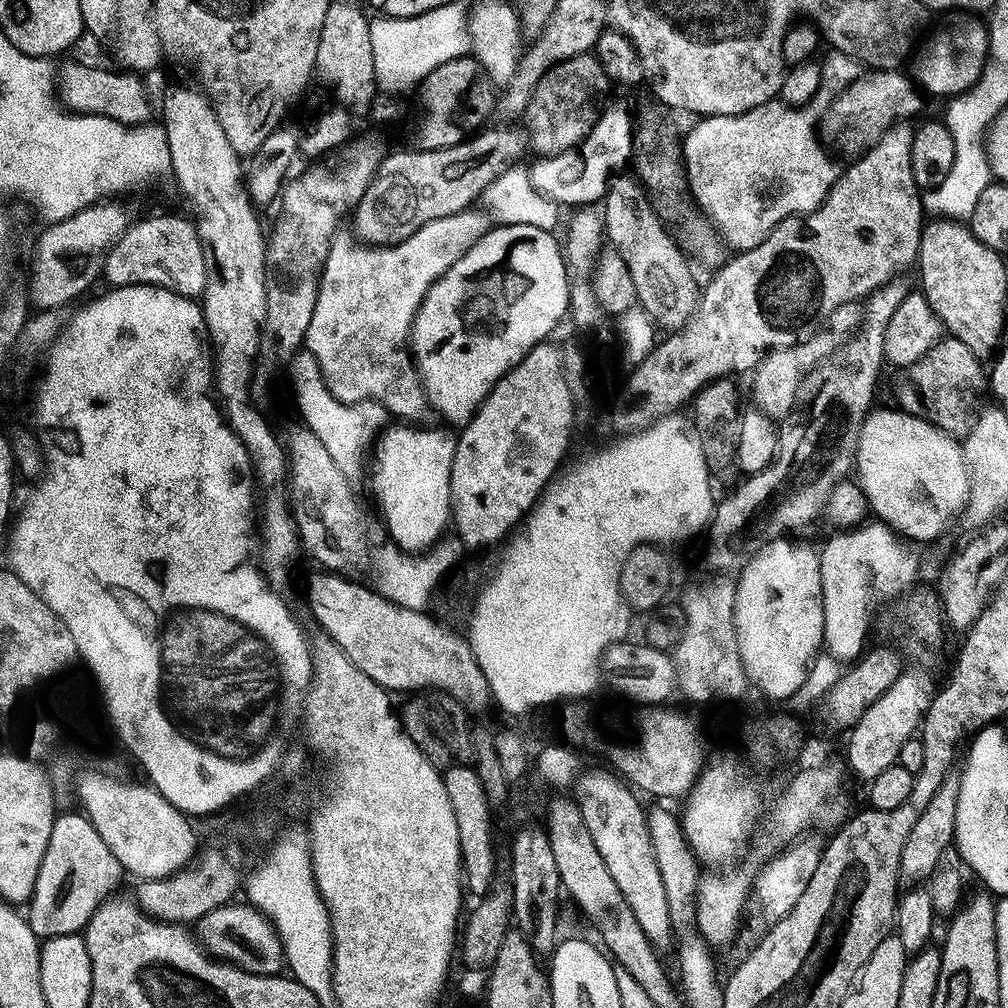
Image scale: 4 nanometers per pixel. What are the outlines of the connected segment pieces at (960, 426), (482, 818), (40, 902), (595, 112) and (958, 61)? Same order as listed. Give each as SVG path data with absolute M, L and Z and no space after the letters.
M941 338L918 362L907 365L904 372L903 411L912 416L929 420L936 428L941 428L949 436L965 438L974 430L980 412L986 407L984 395L990 392L989 377L983 368L981 357L966 346L966 342L951 338Z
M449 766L443 769L446 794L450 798L450 806L454 810L454 822L458 822L458 842L460 843L460 861L462 876L466 888L479 898L493 887L492 875L496 872L496 852L492 849L492 815L494 809L489 804L482 782L478 782L478 774L472 766Z
M61 811L56 816L54 822L54 830L50 830L50 843L46 845L46 854L42 854L42 866L38 866L38 882L34 882L34 890L32 897L28 900L26 905L26 919L30 930L38 938L51 938L53 936L75 936L83 933L84 929L88 927L88 919L93 916L98 910L98 906L103 904L105 900L109 899L117 891L116 888L120 884L120 879L125 879L126 873L124 867L118 862L118 858L114 858L114 854L110 854L110 846L106 846L106 842L102 842L102 834L98 834L98 830L94 830L94 826L88 820L88 817L76 812Z
M591 53L572 56L556 63L539 79L527 110L524 111L524 129L528 134L529 149L537 157L554 156L572 150L594 128L610 81L605 70Z
M972 14L945 16L948 17L936 29L931 29L932 37L928 41L925 39L915 49L910 60L910 76L929 97L932 95L955 98L981 83L980 75L984 72L984 63L989 63L990 60L988 30L985 21Z

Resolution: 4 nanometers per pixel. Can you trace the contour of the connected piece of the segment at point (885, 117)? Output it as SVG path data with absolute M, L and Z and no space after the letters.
M900 70L869 71L837 95L822 119L823 135L826 140L828 135L827 143L833 149L836 147L838 151L852 157L863 154L884 137L890 126L911 121L911 116L919 114L925 97L921 89L902 73Z

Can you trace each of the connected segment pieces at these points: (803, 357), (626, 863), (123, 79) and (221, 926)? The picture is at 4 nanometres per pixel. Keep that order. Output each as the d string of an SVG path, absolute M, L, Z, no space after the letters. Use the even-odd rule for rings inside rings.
M859 303L840 304L828 317L826 327L817 331L815 336L810 336L789 348L777 348L776 351L767 353L764 359L755 365L756 373L752 376L752 396L756 399L755 405L759 411L773 422L787 421L790 416L788 411L795 406L796 395L801 395L805 378L825 357L837 351L859 329L861 321L862 308Z
M607 771L580 774L574 788L576 803L615 885L630 904L646 938L661 946L673 939L672 923L666 906L666 886L662 886L662 874L650 842L647 813L636 798L637 793L619 775Z
M70 62L60 70L58 92L63 105L69 111L79 112L81 115L101 115L110 117L120 124L147 123L150 119L150 98L148 92L137 73L120 70L118 74L88 66L80 62Z
M229 902L220 908L210 910L210 914L202 914L194 925L194 935L200 941L200 947L213 960L223 960L225 964L234 964L237 968L259 976L281 975L285 967L284 947L276 927L250 903ZM236 928L244 931L244 940L236 933Z

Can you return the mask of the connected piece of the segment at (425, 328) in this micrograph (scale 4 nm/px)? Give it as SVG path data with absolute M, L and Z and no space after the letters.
M500 224L493 227L482 238L478 238L478 242L474 242L474 246L470 246L470 250L466 250L466 254L462 254L462 258L458 258L454 262L454 266L450 266L450 270L446 270L446 274L442 274L439 280L436 280L430 286L430 290L426 294L426 298L420 303L420 309L416 312L416 317L412 323L412 335L410 337L410 351L414 357L416 371L420 374L420 379L424 382L424 389L428 393L429 399L432 401L433 407L440 408L445 418L453 420L457 426L463 426L472 419L477 408L484 403L484 399L488 397L492 387L516 367L529 350L536 347L537 344L547 341L548 336L556 328L556 323L560 319L565 319L568 307L568 268L564 264L564 254L562 244L559 239L555 240L555 235L546 230L538 230L538 226L526 226L525 224Z

